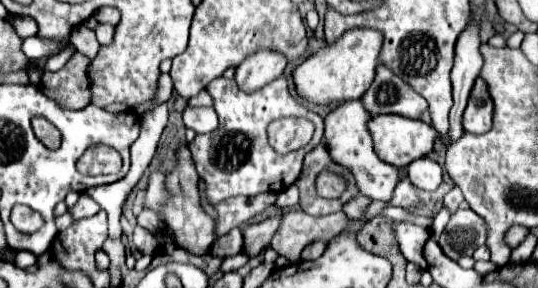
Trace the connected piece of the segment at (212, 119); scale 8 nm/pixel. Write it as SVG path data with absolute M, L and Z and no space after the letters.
M187 106L183 110L183 122L187 128L195 130L197 134L209 134L217 128L217 112L213 108Z

